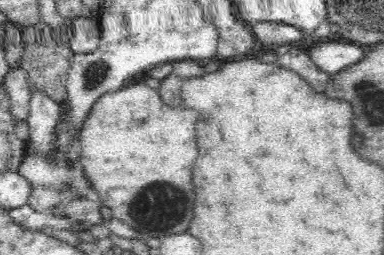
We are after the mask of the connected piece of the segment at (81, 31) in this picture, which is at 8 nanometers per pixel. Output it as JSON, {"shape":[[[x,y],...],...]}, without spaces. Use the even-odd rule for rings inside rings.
{"shape":[[[93,16],[69,21],[71,51],[77,54],[90,54],[99,47],[99,21]]]}

